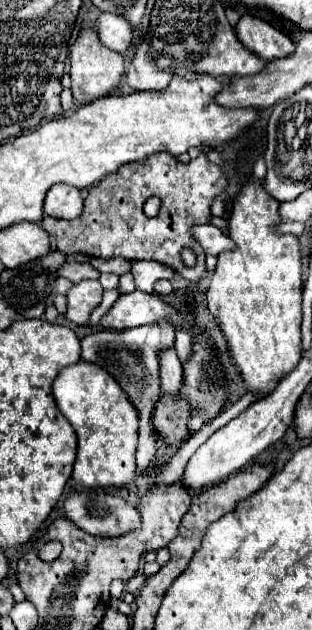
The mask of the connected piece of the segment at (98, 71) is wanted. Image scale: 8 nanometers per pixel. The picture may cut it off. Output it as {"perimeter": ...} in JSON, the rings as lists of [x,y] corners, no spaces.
{"perimeter":[[[87,28],[79,34],[77,42],[71,46],[69,60],[71,60],[71,70],[69,70],[71,92],[73,92],[75,102],[79,104],[89,104],[89,102],[109,96],[109,92],[117,88],[123,78],[123,56],[105,48],[97,40],[97,32],[93,32],[93,28]]]}

